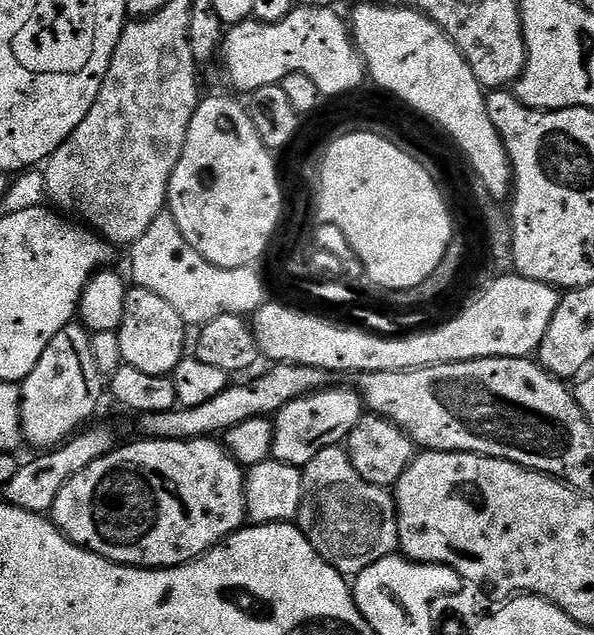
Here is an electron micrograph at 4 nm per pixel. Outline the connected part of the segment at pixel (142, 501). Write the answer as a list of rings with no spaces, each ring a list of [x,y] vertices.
[[[216,438],[203,440],[145,440],[137,439],[137,444],[117,446],[110,454],[98,458],[98,462],[90,462],[86,470],[74,474],[66,486],[58,494],[50,513],[50,519],[69,542],[77,544],[80,548],[90,550],[107,560],[113,560],[116,564],[126,564],[129,568],[173,568],[179,564],[189,564],[191,560],[197,560],[204,552],[222,543],[230,534],[234,534],[246,524],[246,494],[244,493],[245,469],[235,460]]]

